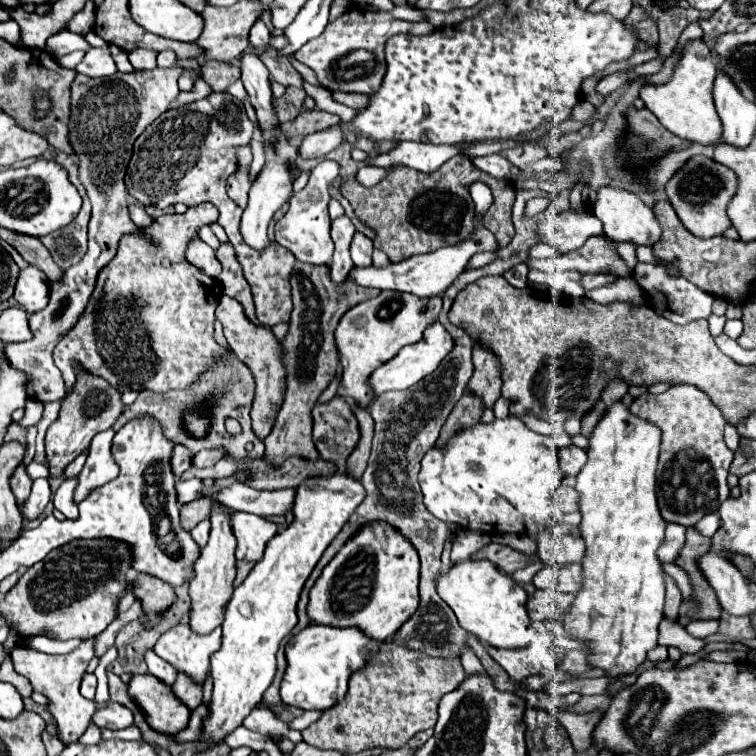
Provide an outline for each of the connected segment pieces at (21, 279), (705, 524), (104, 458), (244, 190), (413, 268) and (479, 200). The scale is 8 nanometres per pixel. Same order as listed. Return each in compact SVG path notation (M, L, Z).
M28 266L28 268L20 270L16 290L14 290L14 298L18 300L18 304L28 314L42 310L48 304L48 280L46 280L46 274L36 266Z
M716 512L706 514L700 522L696 522L696 524L694 524L694 528L696 528L702 536L706 536L706 538L712 538L712 536L714 536L714 532L718 530L718 526L720 526L720 518L718 518L718 514L716 514Z
M104 430L92 438L92 444L88 448L86 464L78 476L78 486L74 492L74 502L80 504L80 500L88 498L88 492L92 492L98 486L104 486L118 474L116 460L112 458L112 438L114 430Z
M238 168L230 178L228 178L228 196L244 208L248 204L248 190L250 190L250 180L248 180L248 168Z
M478 228L472 236L472 240L466 240L462 244L450 246L450 248L440 248L432 254L422 254L422 256L412 256L408 260L402 260L398 264L388 264L384 268L356 268L350 272L350 278L362 286L362 288L376 288L376 290L394 290L394 292L408 292L414 296L438 296L454 282L454 280L464 272L468 260L482 250L498 250L496 238L484 230Z
M476 182L470 186L470 194L472 194L472 200L476 204L476 214L480 216L482 212L488 210L488 206L492 204L492 194L490 194L490 188L482 182Z

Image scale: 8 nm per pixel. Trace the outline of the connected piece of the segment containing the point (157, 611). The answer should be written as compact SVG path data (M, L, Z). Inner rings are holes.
M138 574L134 584L130 586L130 592L140 600L142 612L144 612L144 626L152 628L160 622L160 616L176 602L174 588L152 576L152 574Z

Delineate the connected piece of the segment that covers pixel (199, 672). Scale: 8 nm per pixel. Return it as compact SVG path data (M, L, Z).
M178 624L164 632L154 646L154 652L170 662L176 672L186 674L196 684L204 684L210 670L210 656L220 650L222 630L216 628L212 634L194 634L188 624Z

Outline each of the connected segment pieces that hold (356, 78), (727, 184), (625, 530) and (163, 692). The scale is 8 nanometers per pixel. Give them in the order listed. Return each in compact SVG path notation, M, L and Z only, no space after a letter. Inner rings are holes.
M350 8L346 10L340 18L332 20L326 30L314 38L312 42L306 42L304 48L300 48L294 58L308 68L314 70L318 84L322 84L326 90L332 92L358 92L358 94L374 94L376 88L380 88L380 82L386 74L386 60L384 60L384 46L390 36L394 34L432 34L434 26L430 22L404 22L396 20L388 12L372 12L372 10L356 10ZM356 50L366 50L372 54L368 62L362 64L346 64L346 56L350 56Z
M694 156L688 160L684 168L666 184L666 194L680 222L698 238L722 236L724 230L732 226L730 218L726 216L726 206L736 194L736 174L714 160L704 156Z
M616 402L608 408L604 418L594 428L590 436L588 462L576 476L578 510L582 514L580 530L586 542L586 552L582 558L582 586L574 596L570 610L562 612L560 626L566 638L578 640L588 652L586 662L592 668L600 668L608 678L618 678L622 674L632 674L640 664L646 662L646 652L656 646L658 624L664 614L664 576L662 562L656 558L656 550L664 538L664 518L660 516L656 504L656 464L660 452L660 430L630 414L630 410Z
M134 674L128 682L128 696L144 712L148 726L160 734L172 736L188 724L188 708L176 700L170 686L150 674Z

